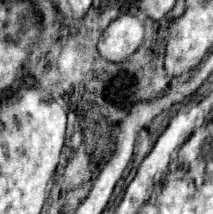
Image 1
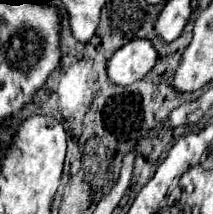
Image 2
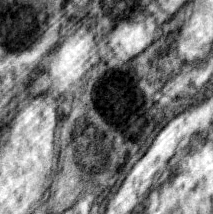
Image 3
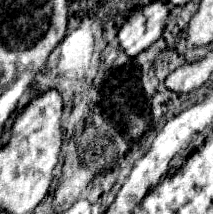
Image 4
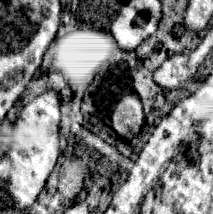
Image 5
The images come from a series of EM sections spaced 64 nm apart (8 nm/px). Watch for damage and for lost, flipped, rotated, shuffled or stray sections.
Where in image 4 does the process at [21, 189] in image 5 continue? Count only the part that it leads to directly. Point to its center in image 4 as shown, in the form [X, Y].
[17, 178]

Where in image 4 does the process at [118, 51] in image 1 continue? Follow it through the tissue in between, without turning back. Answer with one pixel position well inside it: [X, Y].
[143, 29]

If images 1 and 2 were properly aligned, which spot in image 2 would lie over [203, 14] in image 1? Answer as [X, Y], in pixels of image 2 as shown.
[205, 46]

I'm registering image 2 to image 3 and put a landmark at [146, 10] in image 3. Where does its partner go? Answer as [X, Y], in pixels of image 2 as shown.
[154, 28]

